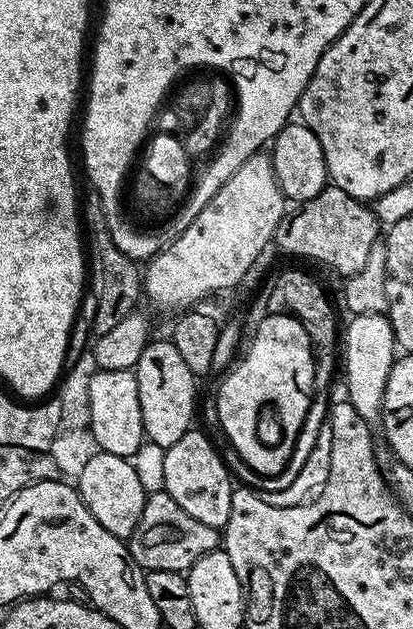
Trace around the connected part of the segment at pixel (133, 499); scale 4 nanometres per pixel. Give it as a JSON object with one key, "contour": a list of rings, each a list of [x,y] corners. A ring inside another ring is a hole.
{"contour":[[[102,451],[93,455],[93,459],[90,459],[77,478],[77,488],[85,507],[91,512],[93,519],[97,519],[101,527],[105,527],[105,531],[124,539],[130,538],[141,519],[141,511],[149,495],[141,487],[137,471],[133,471],[128,458]]]}

